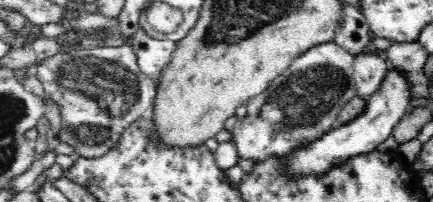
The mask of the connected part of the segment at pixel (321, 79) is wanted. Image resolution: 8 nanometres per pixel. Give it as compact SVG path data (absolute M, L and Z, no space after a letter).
M334 41L308 49L272 81L269 89L248 100L247 113L232 130L239 159L255 163L269 154L287 155L293 149L321 139L335 127L341 109L356 97L355 87L354 56L346 49Z

